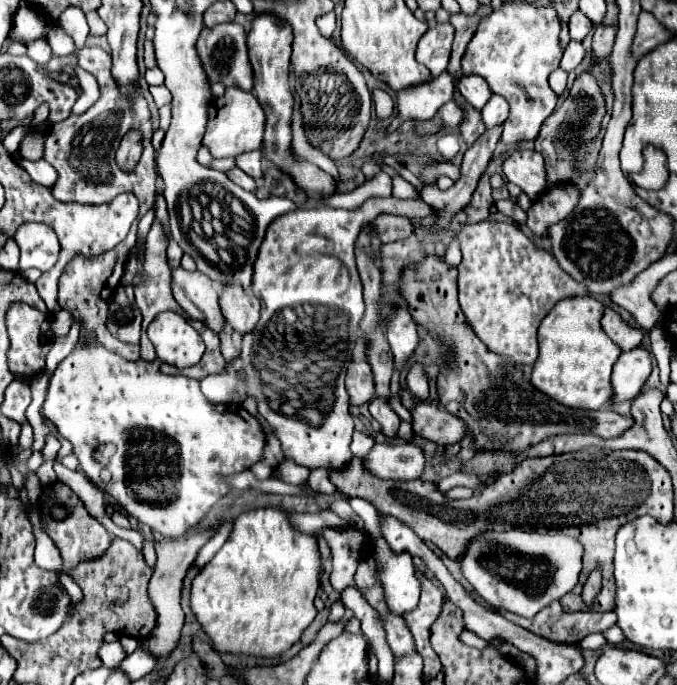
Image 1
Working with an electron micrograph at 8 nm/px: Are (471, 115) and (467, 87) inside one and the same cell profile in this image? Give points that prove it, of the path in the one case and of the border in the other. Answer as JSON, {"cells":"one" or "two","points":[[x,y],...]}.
{"cells":"two","points":[[456,91],[473,108],[475,108],[475,110],[480,111]]}

